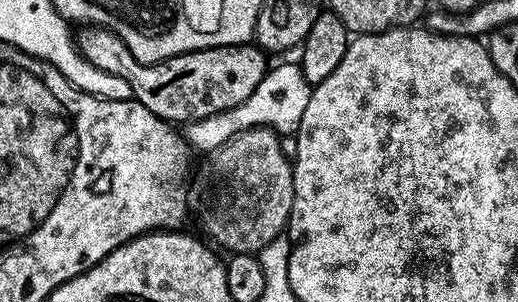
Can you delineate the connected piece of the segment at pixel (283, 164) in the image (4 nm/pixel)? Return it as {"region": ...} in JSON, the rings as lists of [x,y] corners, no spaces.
{"region":[[[252,127],[207,152],[204,188],[191,188],[190,203],[193,208],[200,207],[203,234],[217,248],[225,247],[225,252],[237,255],[256,255],[285,234],[294,201],[294,177],[293,160],[280,142],[281,136],[271,127]]]}

